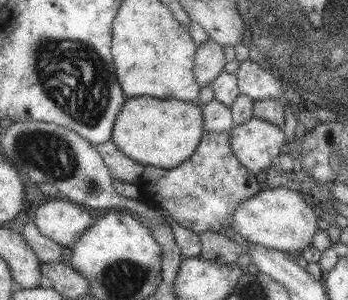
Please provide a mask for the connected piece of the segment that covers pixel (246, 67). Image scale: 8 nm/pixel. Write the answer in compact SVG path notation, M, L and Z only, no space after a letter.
M251 59L240 63L236 76L240 93L251 99L283 99L283 82Z

